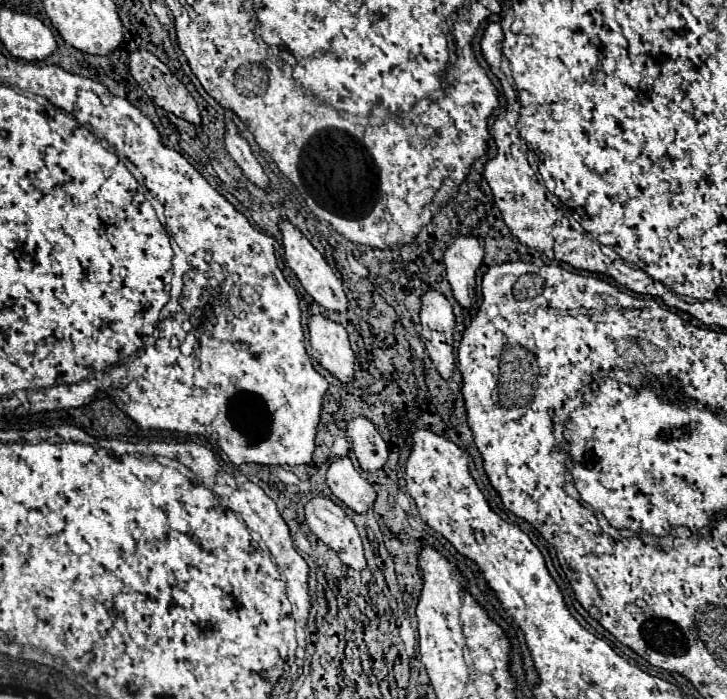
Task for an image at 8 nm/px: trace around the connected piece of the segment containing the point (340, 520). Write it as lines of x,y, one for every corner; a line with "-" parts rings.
319,494
305,504
305,522
309,530
337,552
343,564
361,570
365,566
363,544
353,520
331,498

